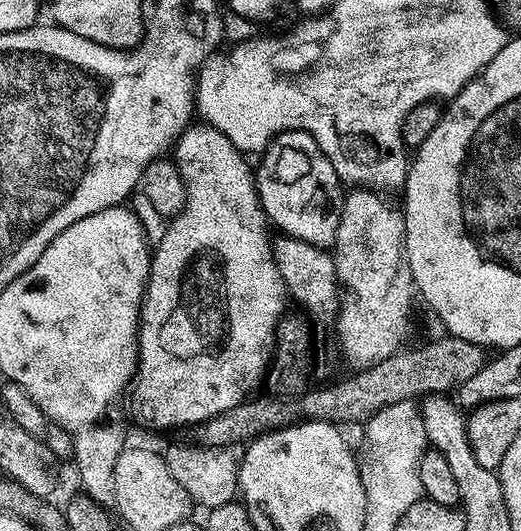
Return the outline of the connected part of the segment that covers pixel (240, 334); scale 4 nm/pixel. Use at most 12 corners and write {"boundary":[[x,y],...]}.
{"boundary":[[203,121],[150,255],[152,427],[261,386],[285,314],[256,177]]}

